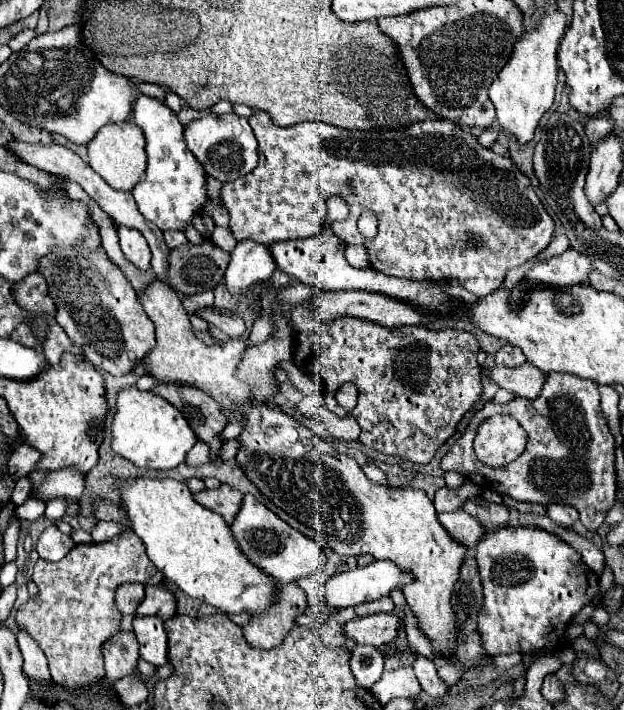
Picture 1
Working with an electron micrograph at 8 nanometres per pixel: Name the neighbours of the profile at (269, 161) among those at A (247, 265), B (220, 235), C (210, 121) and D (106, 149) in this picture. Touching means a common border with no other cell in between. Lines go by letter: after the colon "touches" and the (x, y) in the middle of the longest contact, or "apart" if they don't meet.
A: touches (254, 240)
B: touches (232, 234)
C: touches (257, 150)
D: apart

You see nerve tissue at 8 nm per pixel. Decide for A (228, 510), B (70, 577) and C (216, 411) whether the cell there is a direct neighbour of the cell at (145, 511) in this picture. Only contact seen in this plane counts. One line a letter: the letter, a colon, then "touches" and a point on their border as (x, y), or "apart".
A: touches (210, 510)
B: touches (143, 546)
C: apart

